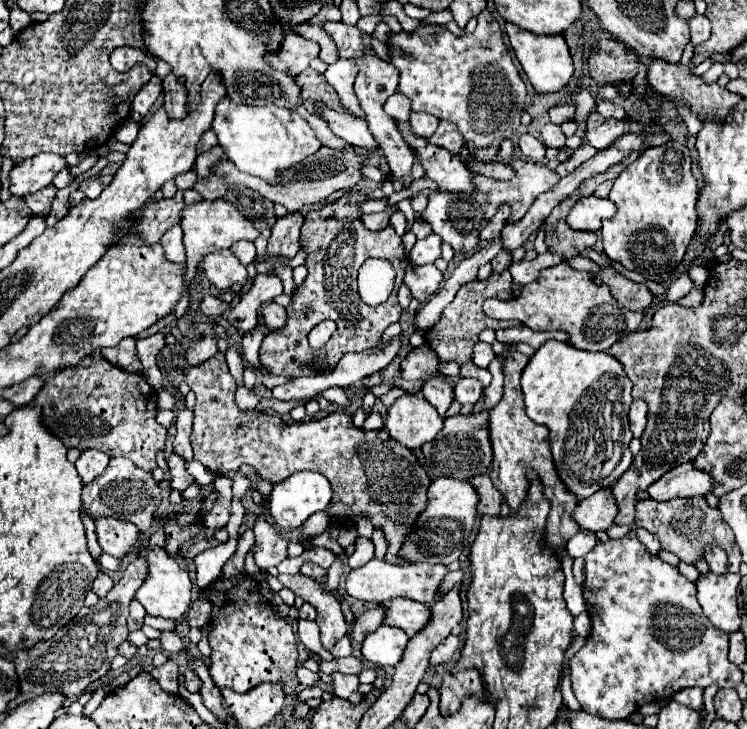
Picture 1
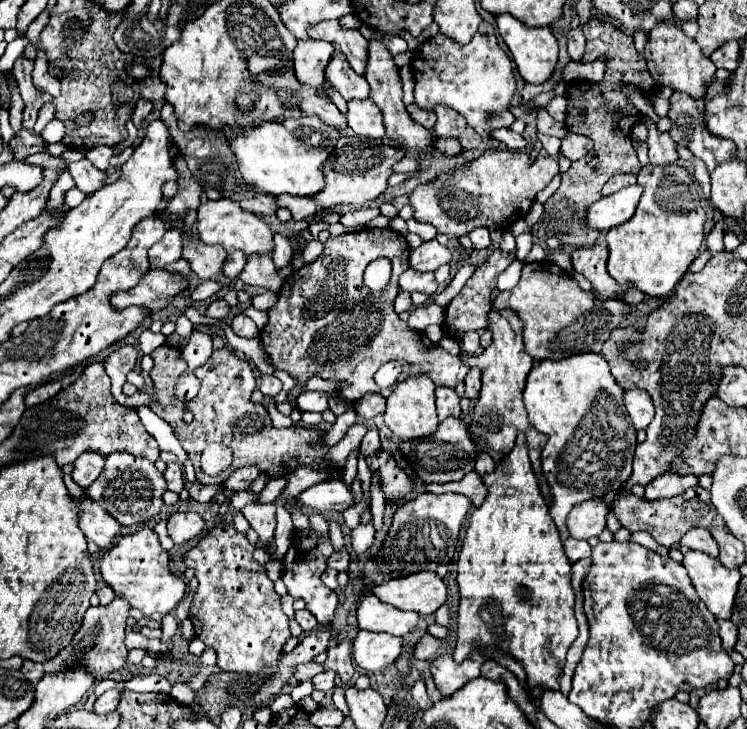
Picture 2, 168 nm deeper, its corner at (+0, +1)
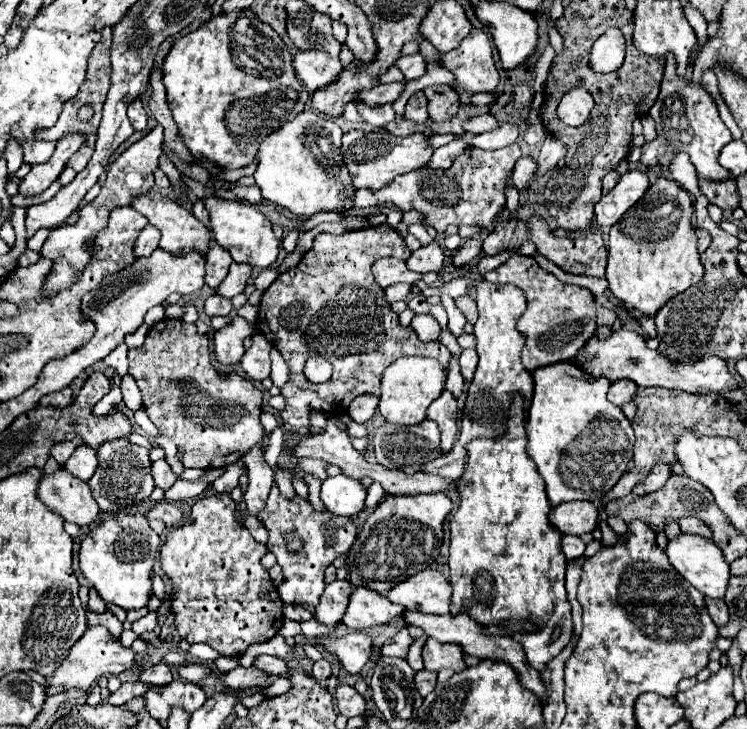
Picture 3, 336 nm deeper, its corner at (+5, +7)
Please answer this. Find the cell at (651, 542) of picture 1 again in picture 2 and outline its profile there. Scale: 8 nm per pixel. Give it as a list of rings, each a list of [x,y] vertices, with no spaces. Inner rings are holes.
[[[691,529],[685,537],[681,537],[681,541],[673,544],[670,549],[679,549],[681,546],[687,546],[695,551],[703,551],[713,559],[719,557],[719,547],[707,529]]]

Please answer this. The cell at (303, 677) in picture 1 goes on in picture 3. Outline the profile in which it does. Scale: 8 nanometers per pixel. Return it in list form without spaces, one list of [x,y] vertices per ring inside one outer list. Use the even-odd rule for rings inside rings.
[[[320,659],[320,661],[316,661],[316,663],[314,663],[312,677],[314,677],[316,681],[324,683],[324,681],[326,681],[330,675],[332,675],[332,671],[330,671],[330,663],[328,663],[326,659]]]

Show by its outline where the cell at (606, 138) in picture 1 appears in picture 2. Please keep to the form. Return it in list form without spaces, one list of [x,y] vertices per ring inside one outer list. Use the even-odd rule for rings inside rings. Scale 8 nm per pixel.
[[[567,133],[567,137],[561,143],[561,153],[565,157],[569,157],[571,161],[581,159],[583,155],[587,155],[587,151],[593,147],[593,141],[585,135],[577,135],[577,133]]]

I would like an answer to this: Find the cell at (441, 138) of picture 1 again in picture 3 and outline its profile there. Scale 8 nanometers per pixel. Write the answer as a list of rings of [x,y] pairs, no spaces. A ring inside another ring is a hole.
[[[448,85],[426,87],[424,89],[424,95],[428,99],[430,119],[436,121],[436,123],[442,123],[442,121],[452,119],[458,113],[458,109],[460,109],[460,97]]]

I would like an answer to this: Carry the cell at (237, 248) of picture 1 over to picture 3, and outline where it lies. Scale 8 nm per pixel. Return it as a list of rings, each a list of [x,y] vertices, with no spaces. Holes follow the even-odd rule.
[[[212,239],[210,249],[206,253],[206,285],[216,289],[228,275],[230,263],[232,259],[228,257],[228,253],[224,253],[224,249],[220,249],[216,239]]]

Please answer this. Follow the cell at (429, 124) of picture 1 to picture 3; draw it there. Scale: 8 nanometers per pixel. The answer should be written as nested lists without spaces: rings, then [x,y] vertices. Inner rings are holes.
[[[416,91],[408,99],[408,103],[406,103],[406,115],[404,117],[410,119],[410,121],[414,121],[414,123],[426,123],[428,121],[428,109],[426,109],[426,105],[428,105],[428,101],[426,101],[424,93]]]

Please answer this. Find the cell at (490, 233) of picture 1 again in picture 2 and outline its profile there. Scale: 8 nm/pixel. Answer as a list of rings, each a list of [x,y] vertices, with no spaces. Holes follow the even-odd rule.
[[[477,227],[473,233],[469,233],[469,239],[473,241],[475,249],[487,249],[491,245],[491,237],[489,237],[487,227]]]

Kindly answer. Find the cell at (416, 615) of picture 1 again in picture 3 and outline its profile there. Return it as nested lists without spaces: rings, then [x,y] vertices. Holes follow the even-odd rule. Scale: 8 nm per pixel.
[[[356,587],[350,595],[350,603],[342,617],[342,625],[346,625],[352,631],[364,631],[374,625],[388,625],[396,621],[402,611],[404,607],[390,603],[388,597],[366,587]]]

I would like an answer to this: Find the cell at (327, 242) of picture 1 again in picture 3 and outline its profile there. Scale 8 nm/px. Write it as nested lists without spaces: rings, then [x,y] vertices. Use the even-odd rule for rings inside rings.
[[[388,225],[346,235],[320,233],[302,261],[284,275],[280,273],[264,291],[256,325],[290,367],[290,379],[282,387],[286,407],[280,417],[284,423],[308,429],[312,411],[344,415],[358,395],[380,395],[382,373],[398,357],[432,357],[448,369],[450,351],[440,341],[422,343],[410,327],[402,327],[384,299],[384,289],[376,285],[370,269],[376,259],[390,255],[406,261],[410,249],[400,233]],[[310,355],[324,355],[334,365],[334,373],[326,383],[316,385],[304,377],[304,363]]]

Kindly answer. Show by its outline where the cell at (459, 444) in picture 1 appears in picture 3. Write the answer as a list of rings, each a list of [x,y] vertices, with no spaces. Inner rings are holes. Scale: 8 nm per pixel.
[[[422,421],[418,425],[392,425],[392,423],[384,423],[380,425],[374,435],[372,435],[372,449],[376,455],[376,461],[388,469],[398,469],[404,471],[408,475],[422,471],[422,467],[430,461],[436,459],[438,451],[438,443],[440,443],[440,431],[438,425],[434,421]]]

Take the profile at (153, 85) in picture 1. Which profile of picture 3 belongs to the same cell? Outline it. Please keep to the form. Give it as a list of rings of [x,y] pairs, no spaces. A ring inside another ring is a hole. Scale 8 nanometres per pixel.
[[[140,99],[132,101],[132,105],[128,107],[128,119],[130,119],[134,131],[144,131],[146,129],[146,111],[144,111]]]

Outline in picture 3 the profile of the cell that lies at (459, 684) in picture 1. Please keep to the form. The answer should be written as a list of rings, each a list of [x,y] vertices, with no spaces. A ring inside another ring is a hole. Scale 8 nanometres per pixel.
[[[426,639],[424,649],[422,649],[422,657],[424,657],[424,667],[432,669],[432,671],[440,671],[444,667],[454,669],[454,671],[462,671],[466,667],[464,659],[462,659],[462,649],[456,643],[440,643],[434,639]]]

